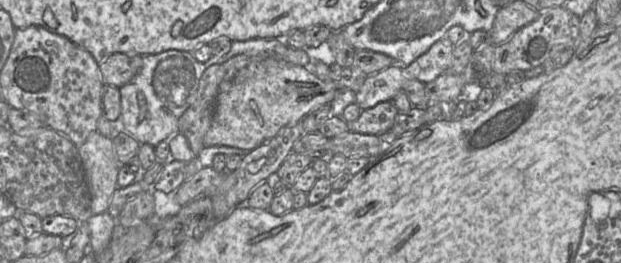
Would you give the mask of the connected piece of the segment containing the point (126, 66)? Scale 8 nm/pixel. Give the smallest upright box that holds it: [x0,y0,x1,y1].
[99,53,143,88]

